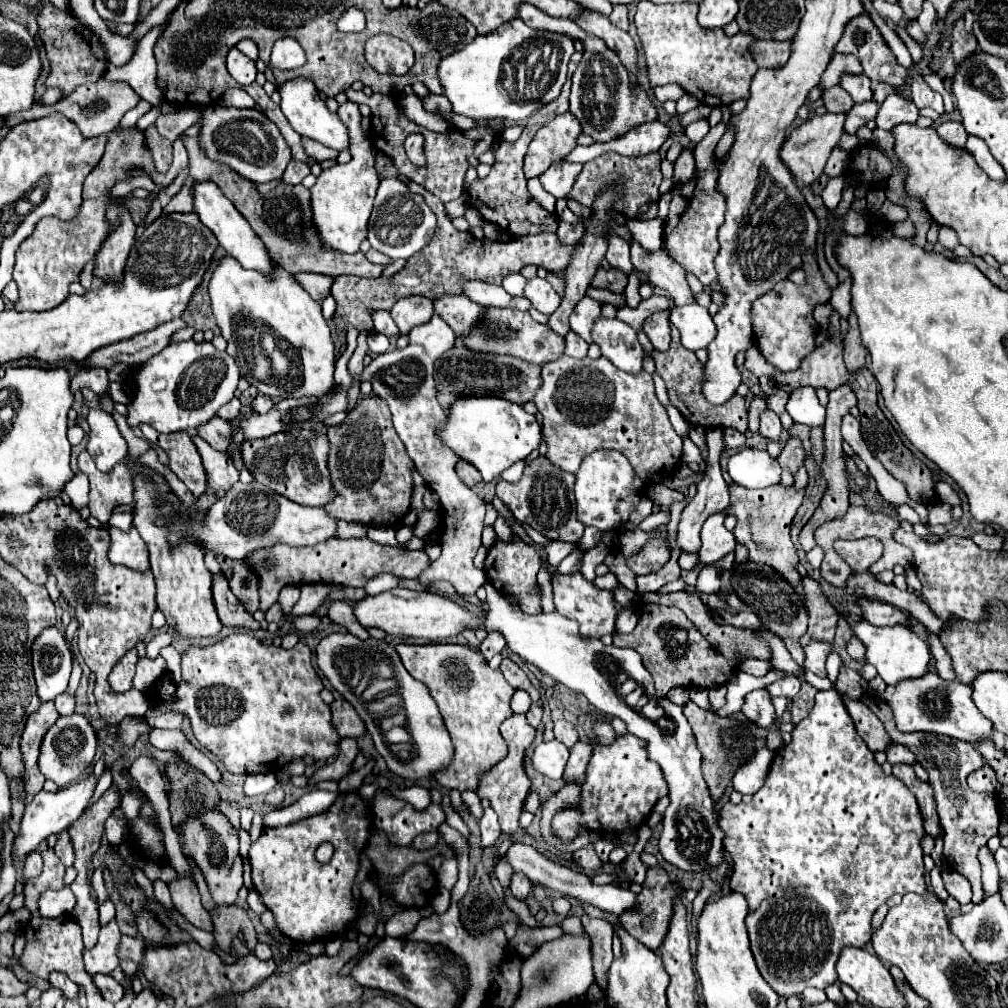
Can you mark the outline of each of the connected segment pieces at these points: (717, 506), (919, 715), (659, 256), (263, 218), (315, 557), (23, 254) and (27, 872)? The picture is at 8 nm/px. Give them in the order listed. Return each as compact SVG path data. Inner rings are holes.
M721 428L717 430L709 430L707 432L707 448L709 448L709 456L707 456L707 470L705 470L705 478L697 484L697 496L683 508L681 512L681 520L677 526L677 536L675 542L681 548L681 552L685 554L697 554L701 548L701 526L703 522L717 512L723 512L723 508L729 504L729 490L727 490L727 482L721 476L721 466L719 466L719 454L723 450L723 432Z
M929 672L921 678L901 680L895 686L887 686L881 694L881 700L891 706L899 732L935 732L971 744L979 742L981 738L991 738L993 726L973 704L971 686L957 680L945 682L935 672ZM929 696L933 696L935 700L929 700Z
M631 240L631 262L637 272L643 272L649 278L649 284L655 284L669 292L675 306L693 304L693 292L687 286L685 270L663 250L647 250L637 240Z
M181 136L187 152L189 152L189 168L191 168L191 178L195 180L211 180L215 182L221 192L233 202L233 206L241 212L241 216L249 222L249 226L257 232L257 236L265 242L269 254L273 260L277 260L285 270L291 274L297 272L315 272L315 274L325 274L325 276L361 276L361 278L377 278L381 276L383 268L377 264L371 264L363 252L357 254L341 254L333 248L325 248L321 244L321 236L317 226L313 224L313 210L311 210L311 194L303 184L279 184L275 190L269 194L259 194L255 190L255 184L249 182L247 178L241 178L235 174L229 166L223 166L219 162L213 162L207 158L207 154L199 148L199 138L191 136Z
M331 538L329 542L321 542L317 546L303 546L303 548L291 548L291 546L273 546L269 550L259 550L257 554L245 556L245 560L257 570L261 578L261 602L259 610L267 612L275 602L285 584L311 584L311 582L323 582L323 584L341 584L341 586L353 586L361 588L365 582L381 572L389 572L401 578L417 578L421 570L425 570L425 564L429 564L429 558L423 550L411 552L403 548L391 548L371 542L369 538Z
M137 126L125 130L113 130L107 134L107 148L101 162L93 168L89 178L85 180L83 204L79 214L73 220L59 220L55 216L43 218L37 224L37 230L31 238L27 238L17 250L17 260L13 268L13 280L19 286L19 300L15 302L17 312L33 310L43 312L59 306L69 296L69 284L79 282L79 274L83 266L99 252L107 236L113 232L113 222L107 218L107 206L125 204L121 198L111 196L111 188L117 182L131 180L131 168L139 168L143 172L155 172L153 158L149 146L145 144L145 134Z
M33 852L27 860L25 860L25 866L23 866L23 880L31 880L31 878L37 878L41 874L41 866L43 866L43 860L39 856L39 852Z

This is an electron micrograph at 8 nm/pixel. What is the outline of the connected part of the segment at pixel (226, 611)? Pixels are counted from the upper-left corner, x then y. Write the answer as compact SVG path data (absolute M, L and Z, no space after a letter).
M223 572L213 574L213 602L223 626L245 626L251 630L259 628L259 622L239 604L235 594L229 590L229 582Z

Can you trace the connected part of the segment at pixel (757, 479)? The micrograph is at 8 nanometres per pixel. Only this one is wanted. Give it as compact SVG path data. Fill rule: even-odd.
M741 448L729 458L729 476L745 488L769 488L779 482L781 468L765 450Z

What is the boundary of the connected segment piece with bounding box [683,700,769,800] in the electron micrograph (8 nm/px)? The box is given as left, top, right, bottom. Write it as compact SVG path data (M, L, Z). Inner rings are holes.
M691 700L687 704L683 704L683 714L693 728L697 748L701 752L703 778L705 778L709 790L711 790L713 800L719 800L723 790L727 788L731 776L735 774L735 770L741 764L745 764L761 746L765 746L765 736L769 734L769 730L759 730L759 726L753 726L753 722L749 722L741 712L733 714L731 718L719 718L717 714L699 708Z

